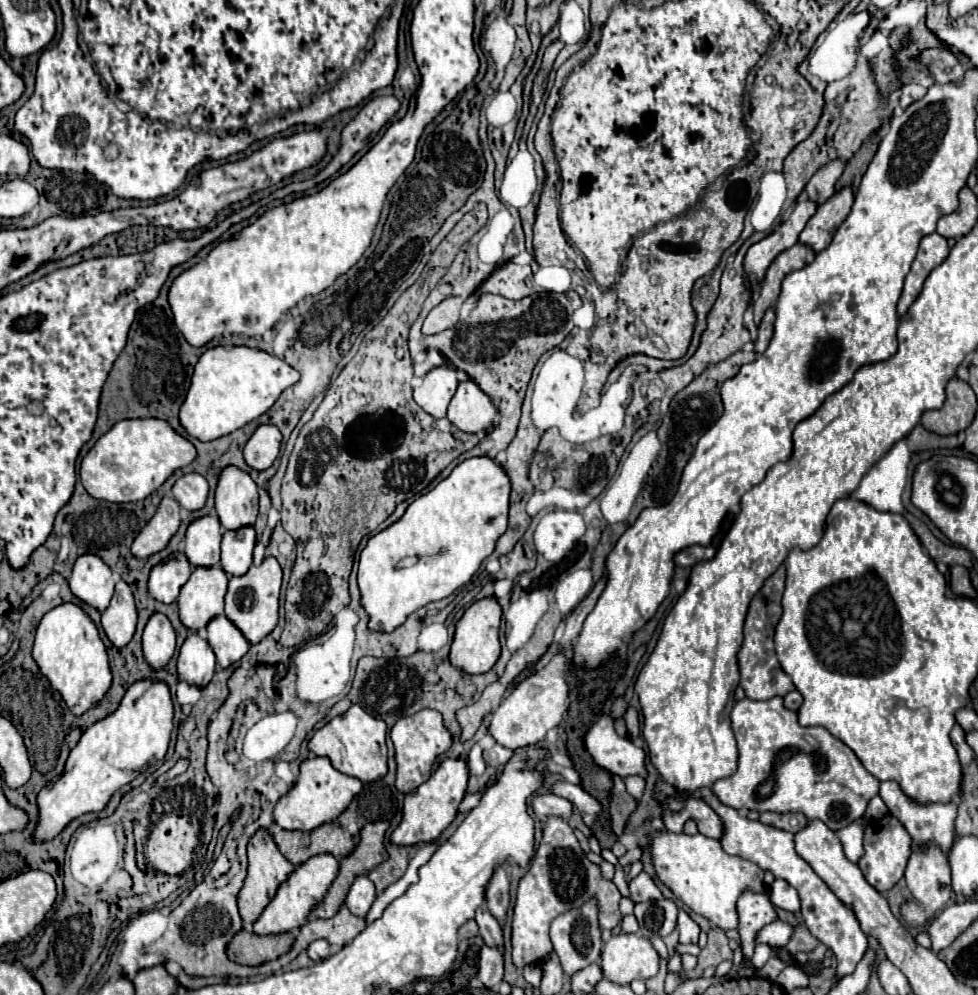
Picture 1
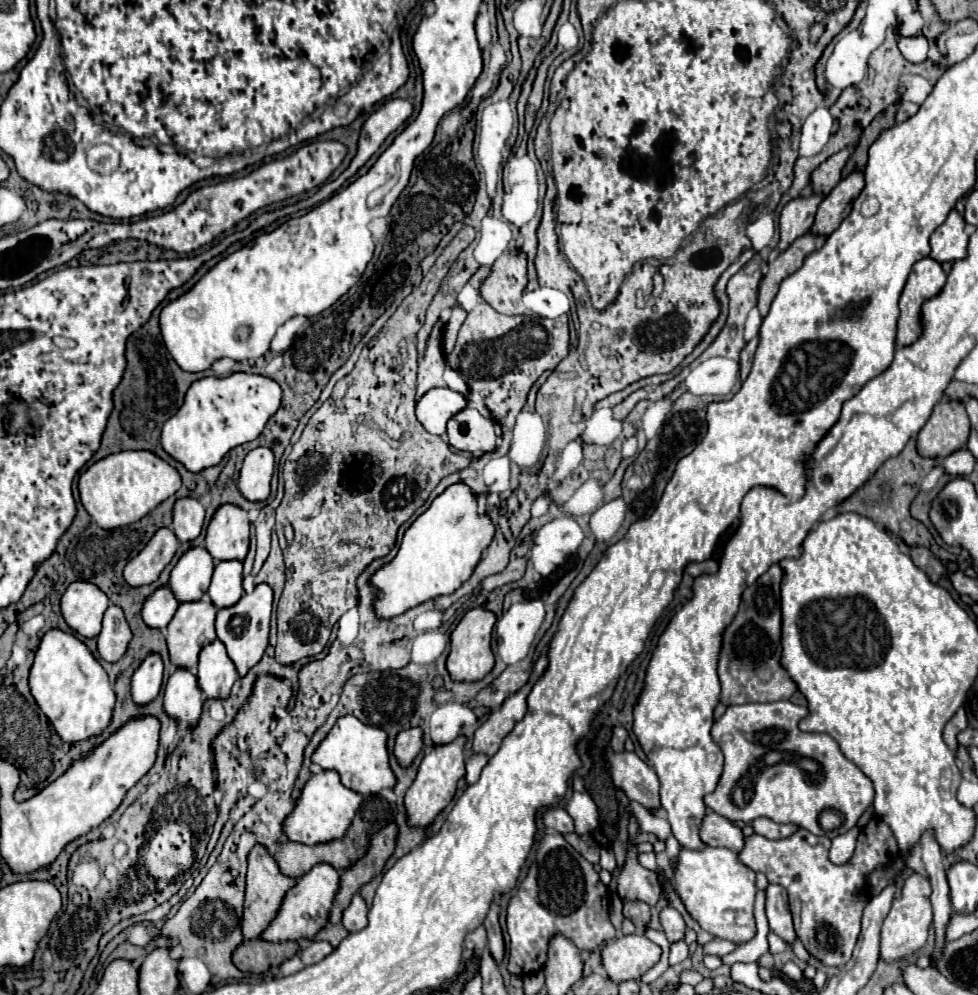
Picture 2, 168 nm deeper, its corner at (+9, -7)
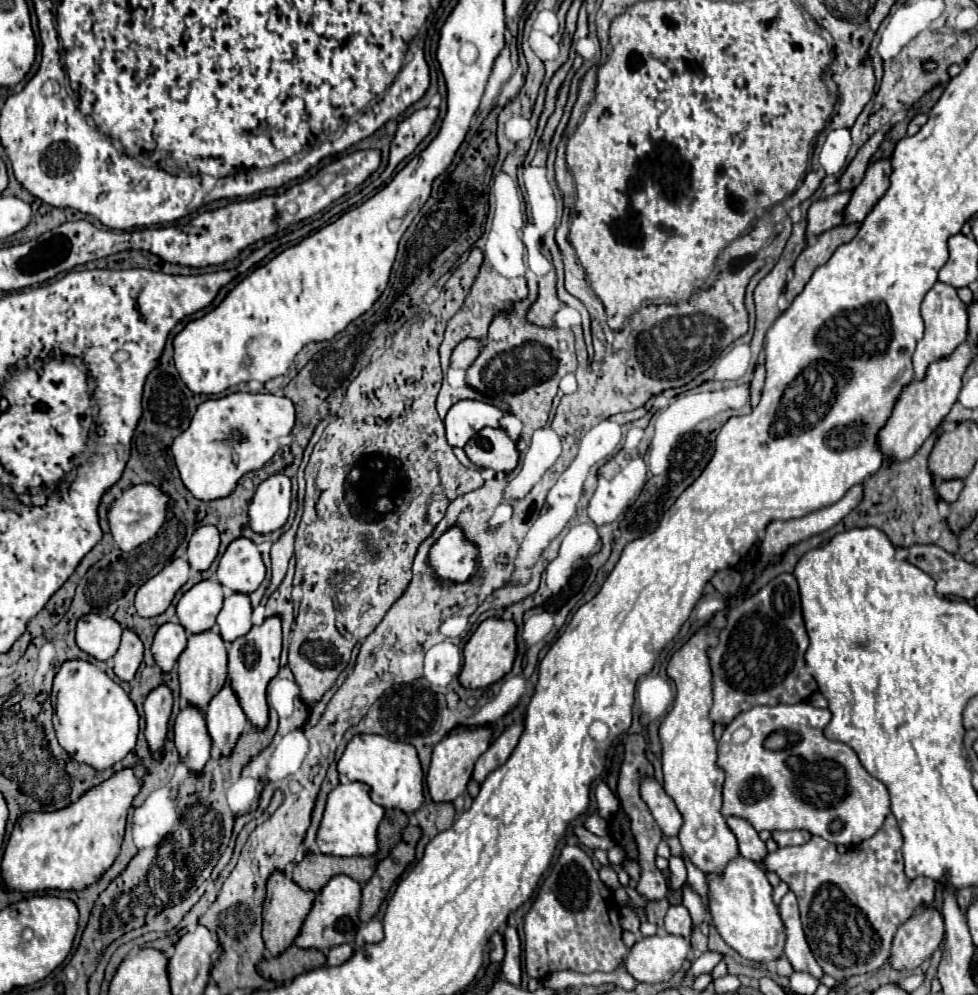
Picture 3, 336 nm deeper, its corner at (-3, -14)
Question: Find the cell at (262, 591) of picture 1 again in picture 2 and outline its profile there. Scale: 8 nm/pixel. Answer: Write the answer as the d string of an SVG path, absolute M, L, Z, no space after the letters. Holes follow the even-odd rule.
M258 584L252 594L244 594L240 604L218 612L216 616L216 634L218 640L226 646L230 660L236 664L238 676L246 676L248 670L260 662L264 650L268 646L268 632L270 632L270 612L272 612L272 588L268 584Z

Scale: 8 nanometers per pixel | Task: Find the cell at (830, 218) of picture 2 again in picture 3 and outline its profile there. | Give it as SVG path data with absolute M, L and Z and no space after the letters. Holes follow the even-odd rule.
M880 159L874 165L868 167L862 183L852 191L850 203L844 209L844 225L862 223L864 217L870 213L870 209L876 205L876 201L886 193L892 173L890 159Z

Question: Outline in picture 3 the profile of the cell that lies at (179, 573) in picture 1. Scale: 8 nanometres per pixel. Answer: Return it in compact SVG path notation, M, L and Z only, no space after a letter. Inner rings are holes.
M168 621L158 627L152 643L152 653L162 671L172 671L176 659L186 647L186 631L176 621Z

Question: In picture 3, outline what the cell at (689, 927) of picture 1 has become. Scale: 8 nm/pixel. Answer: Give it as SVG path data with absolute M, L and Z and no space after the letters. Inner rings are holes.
M672 905L664 917L664 929L670 935L680 935L680 937L688 937L690 929L692 929L692 921L688 915L688 909L684 905Z

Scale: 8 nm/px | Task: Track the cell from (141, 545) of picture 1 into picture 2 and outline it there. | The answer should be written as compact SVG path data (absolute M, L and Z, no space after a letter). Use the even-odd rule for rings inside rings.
M160 528L156 536L148 542L148 548L136 556L136 560L130 560L124 568L124 580L132 588L148 586L158 580L162 570L170 564L178 550L176 534L170 528Z

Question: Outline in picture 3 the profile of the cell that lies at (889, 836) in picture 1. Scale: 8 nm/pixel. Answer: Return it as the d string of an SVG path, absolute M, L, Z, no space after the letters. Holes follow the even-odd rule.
M894 815L886 817L884 825L872 839L866 839L860 845L852 847L846 855L840 855L834 843L828 843L822 837L812 837L808 843L798 847L778 847L774 853L766 855L762 865L766 871L774 871L794 891L800 905L802 927L808 945L824 973L832 975L834 979L862 975L882 967L888 959L892 937L898 925L912 917L918 907L930 905L936 889L936 881L932 879L916 879L916 883L906 881L902 859L902 833Z

